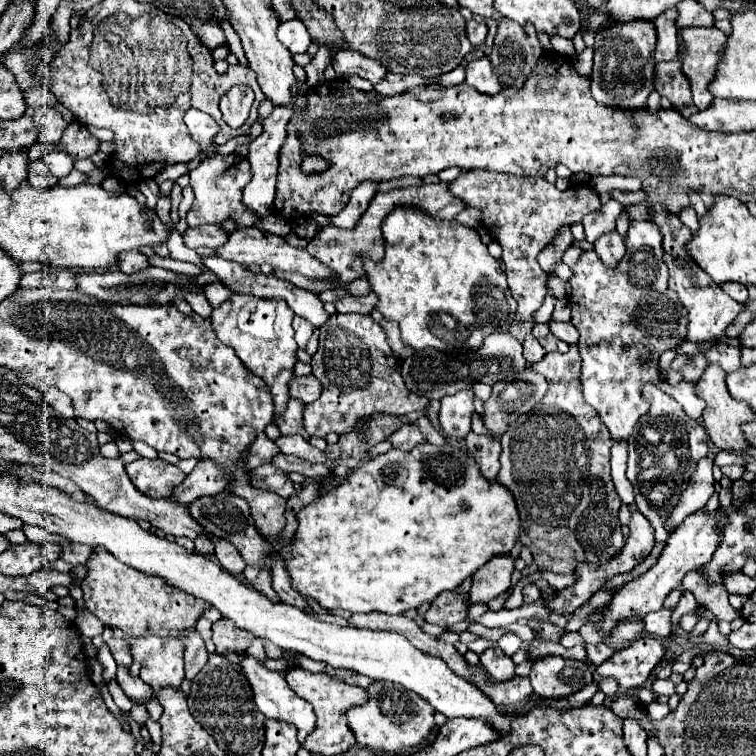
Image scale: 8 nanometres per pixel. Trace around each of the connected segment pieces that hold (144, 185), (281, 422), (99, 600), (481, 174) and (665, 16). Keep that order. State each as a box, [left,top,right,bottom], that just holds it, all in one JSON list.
[[139,179,159,211],[275,399,309,439],[83,547,207,679],[451,171,601,341],[653,9,677,63]]

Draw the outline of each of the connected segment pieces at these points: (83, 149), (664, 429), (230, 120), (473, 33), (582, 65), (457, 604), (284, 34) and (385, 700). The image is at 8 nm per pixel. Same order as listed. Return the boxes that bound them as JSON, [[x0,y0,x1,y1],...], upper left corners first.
[[61,121,99,159],[627,383,709,541],[219,85,255,129],[467,19,487,47],[575,47,593,75],[425,585,469,625],[277,19,311,55],[345,681,433,753]]

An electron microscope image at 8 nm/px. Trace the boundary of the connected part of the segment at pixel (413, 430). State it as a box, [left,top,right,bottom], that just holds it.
[389,423,427,451]

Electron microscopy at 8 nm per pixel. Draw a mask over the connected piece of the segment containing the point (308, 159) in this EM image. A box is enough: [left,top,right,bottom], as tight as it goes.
[303,155,329,173]

